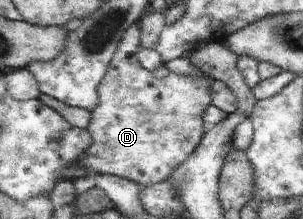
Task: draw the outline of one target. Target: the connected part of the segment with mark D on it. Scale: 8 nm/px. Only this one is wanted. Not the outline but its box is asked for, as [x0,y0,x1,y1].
[60,24,211,186]

